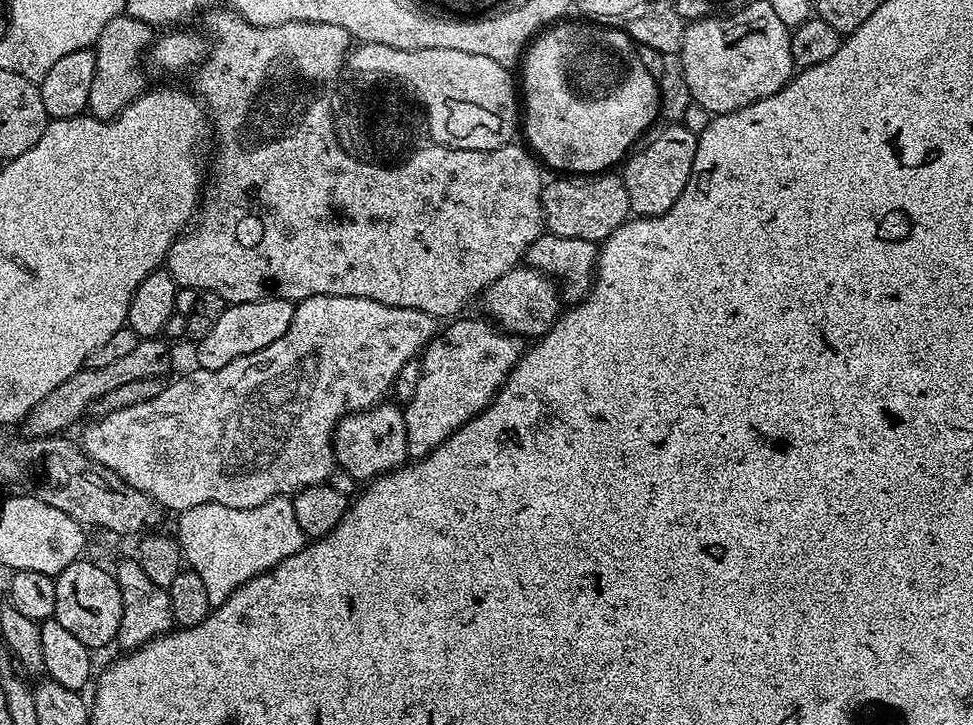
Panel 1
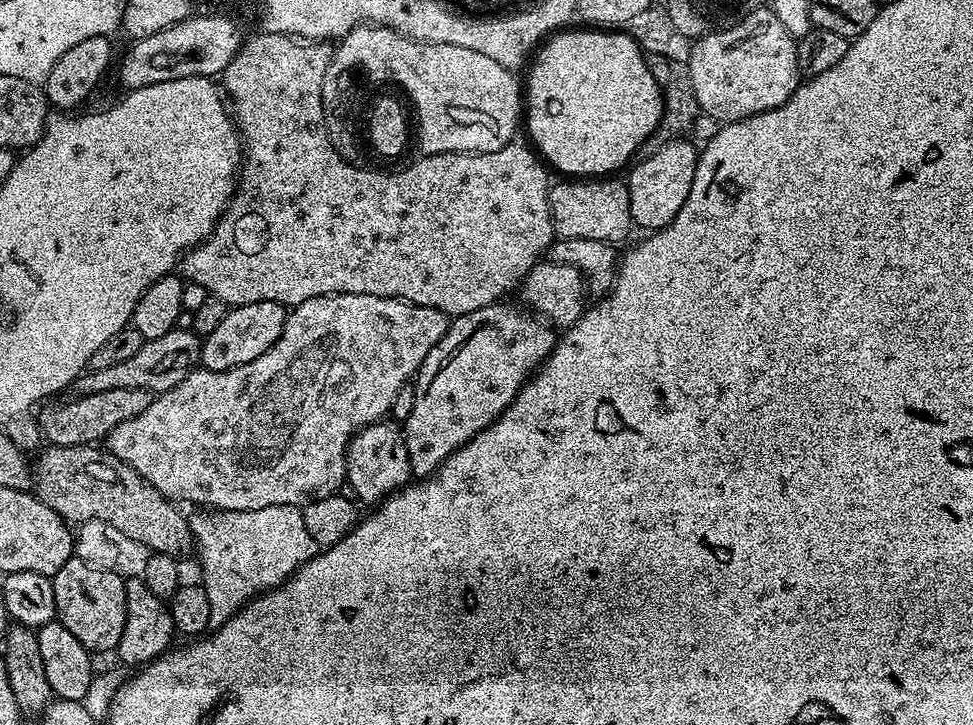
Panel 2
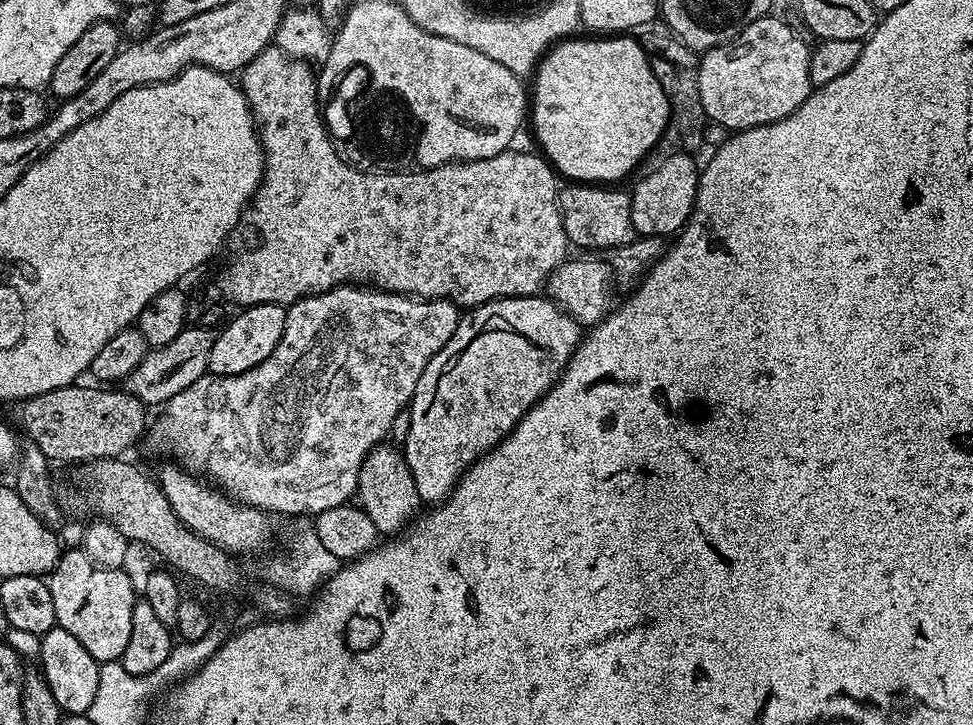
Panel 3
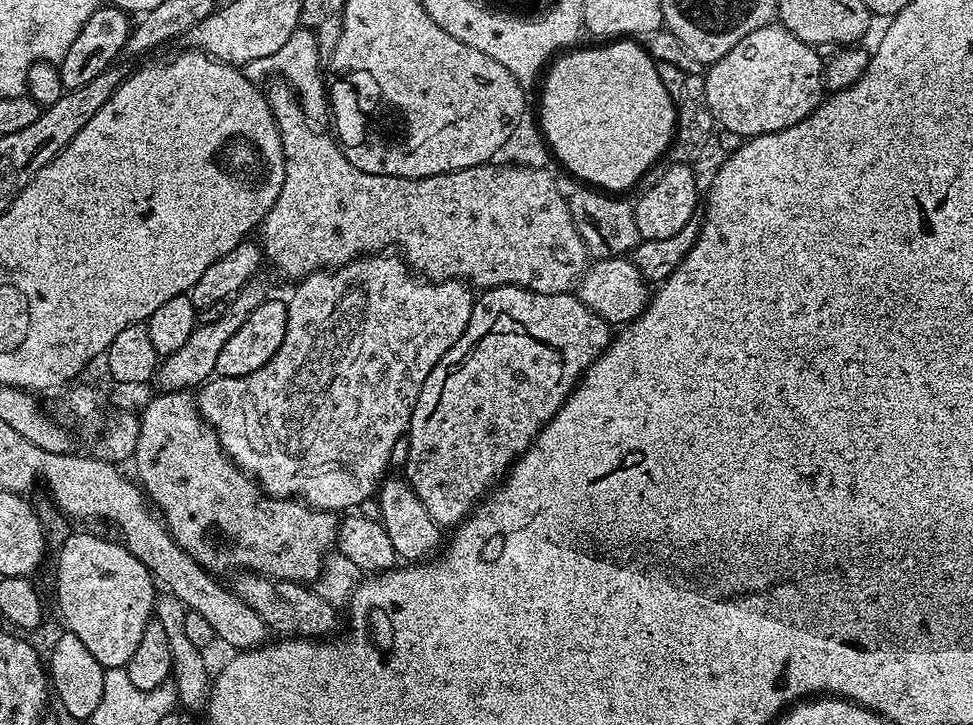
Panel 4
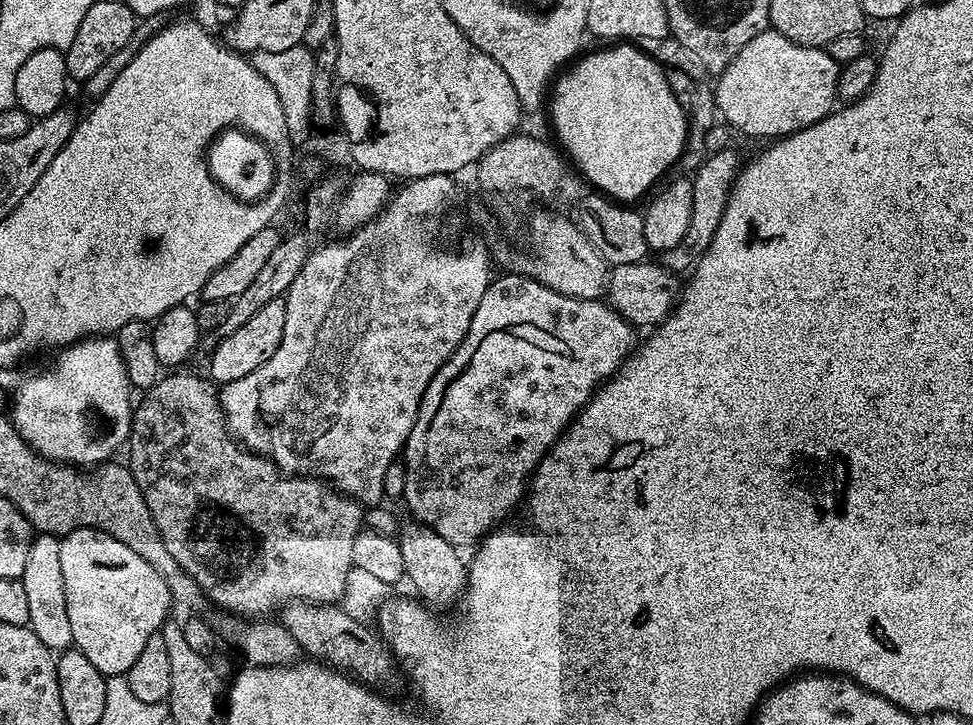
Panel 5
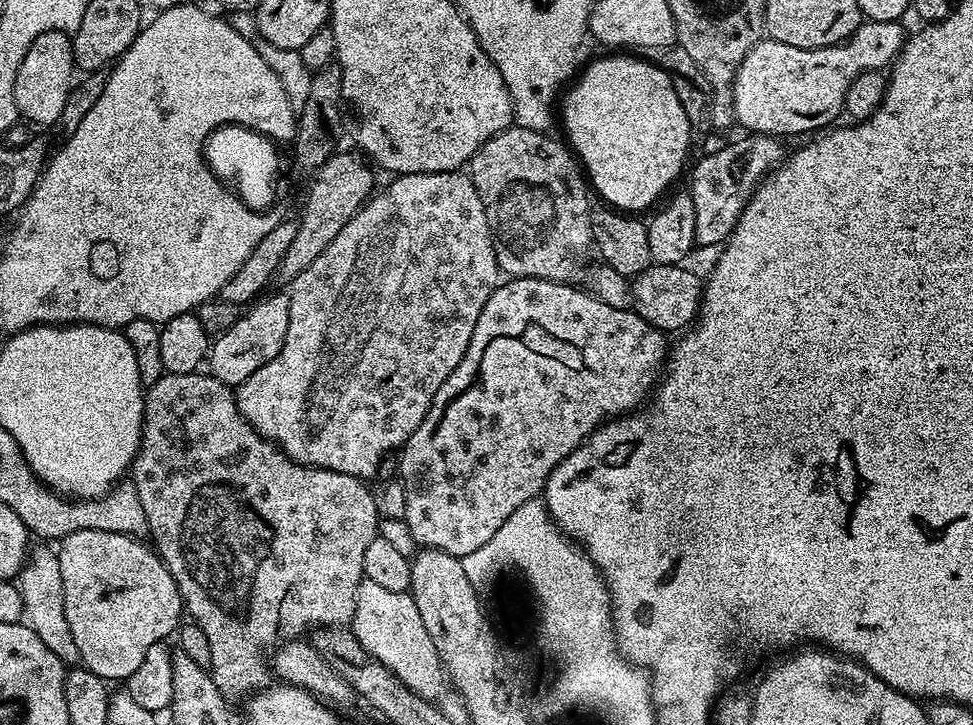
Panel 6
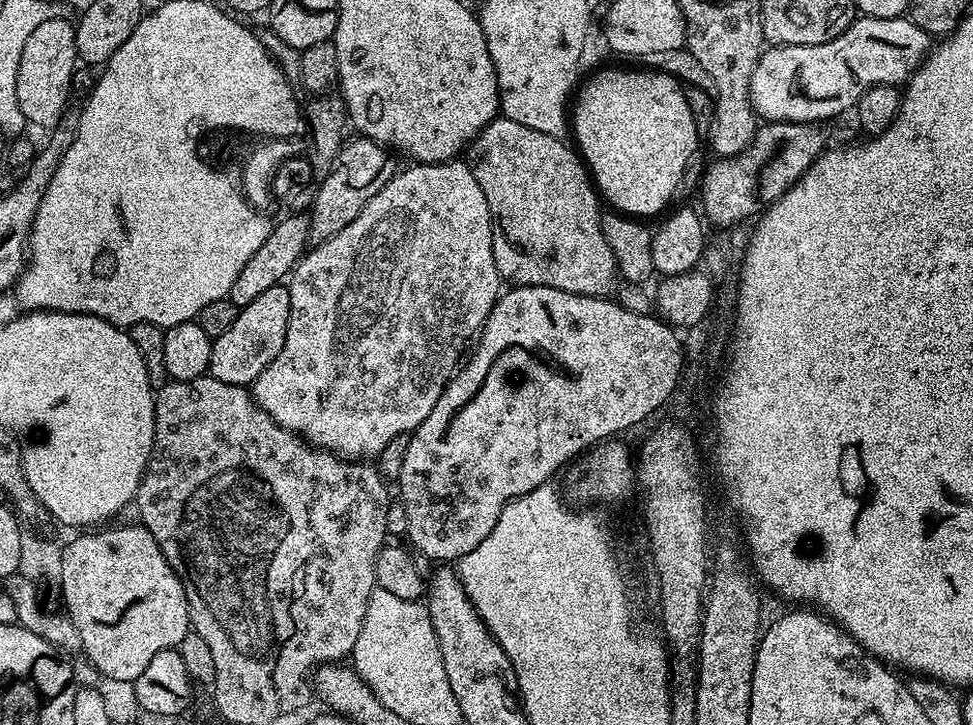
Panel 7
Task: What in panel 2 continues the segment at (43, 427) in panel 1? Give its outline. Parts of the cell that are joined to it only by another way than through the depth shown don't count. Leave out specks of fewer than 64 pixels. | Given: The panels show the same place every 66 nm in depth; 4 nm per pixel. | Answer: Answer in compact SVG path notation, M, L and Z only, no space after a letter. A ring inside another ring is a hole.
M184 326L171 328L166 334L162 334L162 338L154 338L153 340L145 340L144 344L138 350L138 354L126 358L126 362L118 362L115 366L108 366L106 370L88 370L81 374L75 382L74 392L76 396L89 396L90 394L98 394L102 390L123 390L124 387L145 388L148 392L159 394L169 392L174 386L178 386L178 382L182 382L193 371L194 365L200 359L200 346L202 340L195 332Z

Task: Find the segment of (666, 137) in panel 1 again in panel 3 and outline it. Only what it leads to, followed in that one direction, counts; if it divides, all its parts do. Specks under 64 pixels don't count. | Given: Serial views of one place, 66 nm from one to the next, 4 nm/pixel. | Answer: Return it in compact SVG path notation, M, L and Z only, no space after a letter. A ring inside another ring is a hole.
M676 152L672 156L665 156L659 161L653 172L648 172L636 184L636 189L631 189L632 197L632 221L637 237L647 238L658 236L661 238L675 237L687 225L692 209L696 207L696 188L702 182L701 173L696 172L696 164L687 152Z

